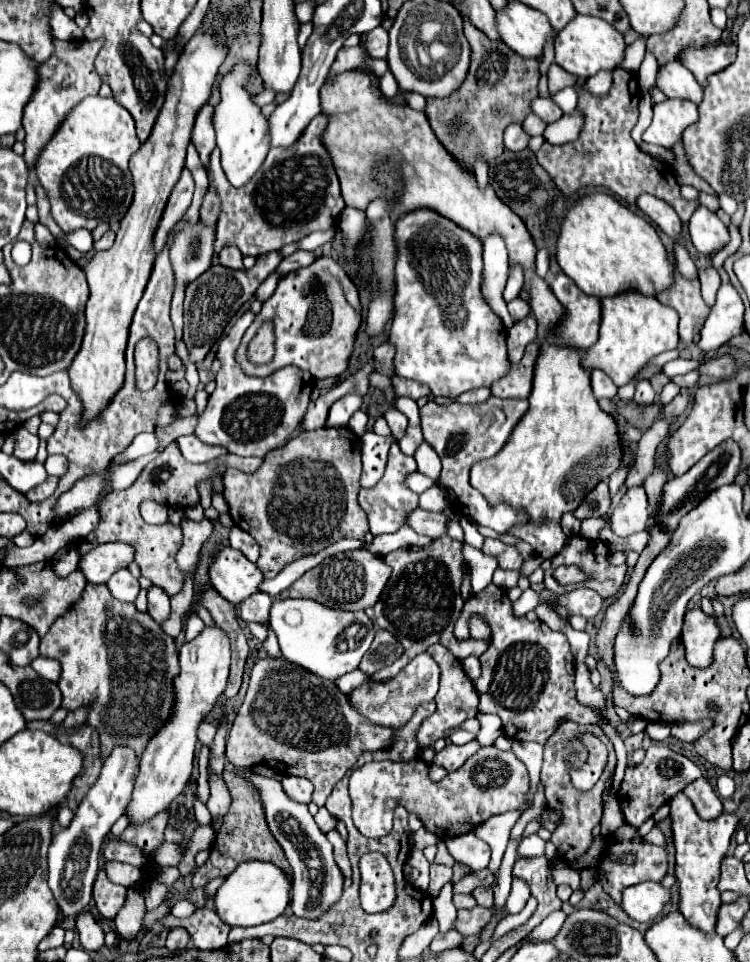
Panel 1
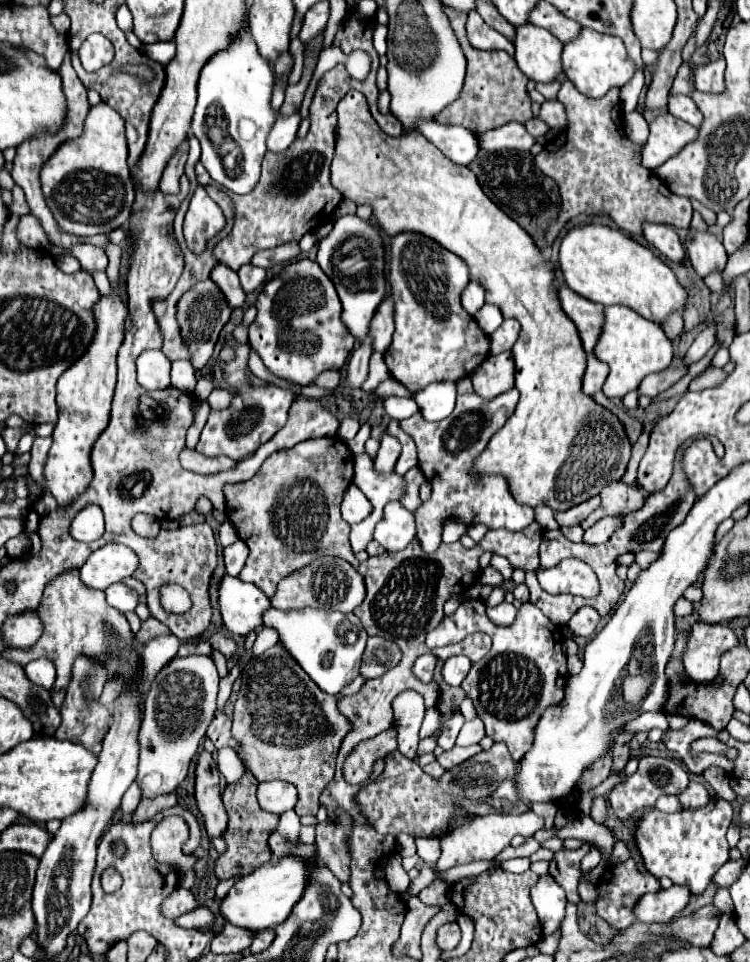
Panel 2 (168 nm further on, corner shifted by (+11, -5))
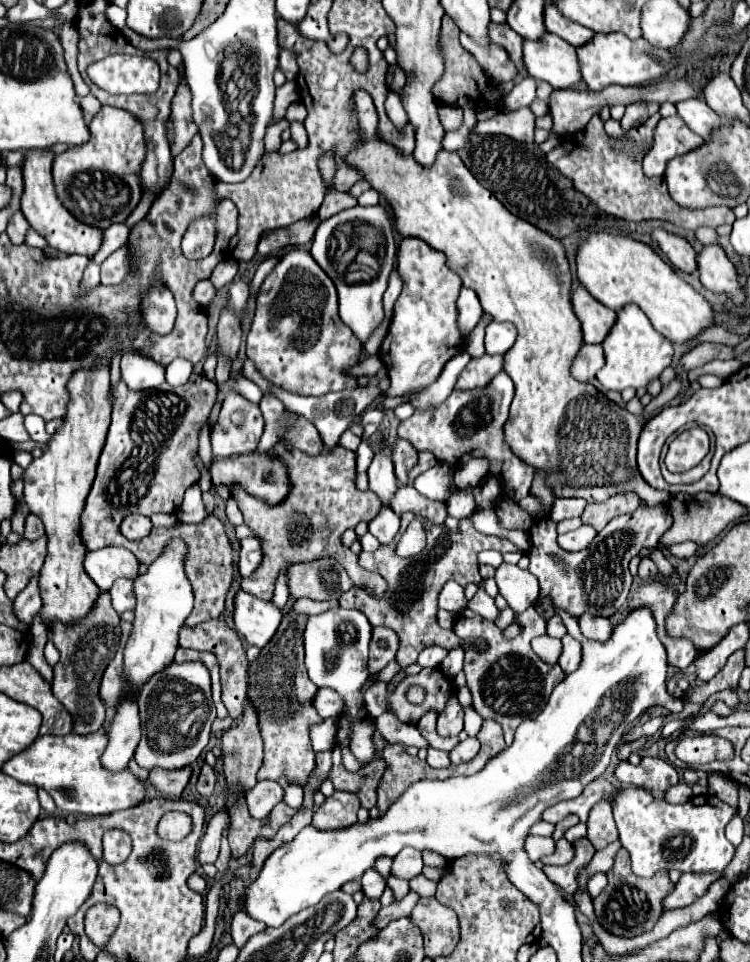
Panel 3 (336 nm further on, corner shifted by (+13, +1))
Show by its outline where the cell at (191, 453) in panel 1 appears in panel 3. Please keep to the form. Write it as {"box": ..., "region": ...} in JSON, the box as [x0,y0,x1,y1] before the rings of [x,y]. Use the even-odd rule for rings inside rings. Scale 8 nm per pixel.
{"box":[209,453,289,503],"region":[[[249,453],[249,455],[231,457],[231,459],[213,459],[209,465],[209,473],[211,473],[213,483],[225,483],[229,489],[233,489],[233,485],[237,483],[247,493],[259,499],[265,499],[269,503],[279,503],[289,493],[289,479],[287,479],[285,467],[281,465],[279,459],[271,459],[265,453]]]}

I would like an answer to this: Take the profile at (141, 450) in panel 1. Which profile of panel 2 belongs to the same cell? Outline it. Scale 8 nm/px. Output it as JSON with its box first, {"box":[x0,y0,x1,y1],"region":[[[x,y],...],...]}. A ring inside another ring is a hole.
{"box":[71,507,105,541],"region":[[[85,507],[71,525],[71,533],[77,541],[95,541],[103,535],[105,523],[103,523],[103,511],[99,507]]]}

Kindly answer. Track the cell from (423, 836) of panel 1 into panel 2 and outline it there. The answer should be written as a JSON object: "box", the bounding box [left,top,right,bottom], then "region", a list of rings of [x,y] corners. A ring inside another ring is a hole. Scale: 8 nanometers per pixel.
{"box":[415,837,441,865],"region":[[[425,837],[425,839],[415,839],[417,843],[417,855],[429,863],[435,865],[439,855],[441,855],[441,847],[439,847],[439,839],[437,837]]]}

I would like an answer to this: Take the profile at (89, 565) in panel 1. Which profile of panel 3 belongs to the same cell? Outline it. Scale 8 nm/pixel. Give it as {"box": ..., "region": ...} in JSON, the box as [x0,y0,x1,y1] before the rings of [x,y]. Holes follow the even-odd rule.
{"box":[85,547,139,591],"region":[[[103,547],[85,555],[85,571],[101,591],[109,591],[113,581],[119,577],[135,579],[139,561],[137,557],[121,547]]]}

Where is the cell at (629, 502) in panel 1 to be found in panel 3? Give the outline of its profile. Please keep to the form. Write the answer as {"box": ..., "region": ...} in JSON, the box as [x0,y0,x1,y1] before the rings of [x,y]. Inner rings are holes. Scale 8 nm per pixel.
{"box":[557,525,597,551],"region":[[[581,525],[579,529],[575,529],[571,533],[559,535],[557,541],[567,551],[581,551],[581,549],[585,549],[593,541],[595,535],[597,535],[597,531],[591,529],[591,525]]]}

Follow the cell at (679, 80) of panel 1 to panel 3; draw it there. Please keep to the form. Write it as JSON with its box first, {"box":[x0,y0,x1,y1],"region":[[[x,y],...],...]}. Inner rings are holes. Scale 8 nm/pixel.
{"box":[675,99,719,139],"region":[[[687,99],[675,103],[677,115],[687,123],[691,131],[701,135],[703,139],[709,139],[713,127],[719,127],[717,113],[711,113],[711,107],[703,99]]]}

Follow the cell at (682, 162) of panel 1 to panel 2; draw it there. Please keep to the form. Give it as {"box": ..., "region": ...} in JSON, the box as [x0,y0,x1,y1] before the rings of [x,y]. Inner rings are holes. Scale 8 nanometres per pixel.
{"box":[690,199,716,225],"region":[[[695,199],[690,200],[693,210],[698,211],[708,225],[714,225],[716,223],[716,213],[713,210],[705,207]]]}

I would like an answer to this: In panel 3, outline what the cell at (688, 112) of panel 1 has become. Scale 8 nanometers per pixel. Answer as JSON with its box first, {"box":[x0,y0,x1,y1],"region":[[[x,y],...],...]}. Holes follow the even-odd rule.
{"box":[643,117,703,177],"region":[[[663,117],[655,127],[655,145],[643,157],[643,171],[647,177],[661,177],[665,163],[677,155],[683,155],[703,143],[703,137],[691,133],[687,125],[675,117]]]}

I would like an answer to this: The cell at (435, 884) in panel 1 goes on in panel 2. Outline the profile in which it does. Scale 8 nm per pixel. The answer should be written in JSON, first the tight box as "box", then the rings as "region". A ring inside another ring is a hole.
{"box":[419,881,449,907],"region":[[[433,881],[429,887],[425,887],[419,893],[419,899],[425,905],[435,905],[435,907],[443,907],[445,903],[449,903],[449,887],[443,881]]]}

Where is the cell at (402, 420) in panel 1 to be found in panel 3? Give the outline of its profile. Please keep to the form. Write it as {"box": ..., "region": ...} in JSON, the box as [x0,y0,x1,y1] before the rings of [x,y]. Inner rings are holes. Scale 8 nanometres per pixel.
{"box":[367,453,397,503],"region":[[[377,453],[367,469],[369,487],[379,495],[383,503],[391,501],[391,495],[397,491],[397,477],[393,473],[393,461],[389,453]]]}

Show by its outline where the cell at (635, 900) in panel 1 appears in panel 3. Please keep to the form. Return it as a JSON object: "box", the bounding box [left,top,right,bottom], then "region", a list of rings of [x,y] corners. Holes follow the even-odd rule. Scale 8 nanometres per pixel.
{"box":[663,873,721,911],"region":[[[683,873],[681,879],[677,881],[675,889],[663,899],[663,909],[669,911],[669,909],[681,909],[681,907],[687,907],[691,905],[697,897],[701,897],[707,887],[717,881],[721,875],[717,873],[707,873],[707,875],[695,875],[695,873]]]}

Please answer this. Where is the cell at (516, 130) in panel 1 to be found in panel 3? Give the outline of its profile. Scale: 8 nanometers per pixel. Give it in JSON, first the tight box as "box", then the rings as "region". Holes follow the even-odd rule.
{"box":[475,107,535,143],"region":[[[529,107],[511,111],[511,113],[497,113],[491,119],[479,121],[475,131],[479,135],[507,135],[521,143],[533,143],[535,131],[535,115]]]}

